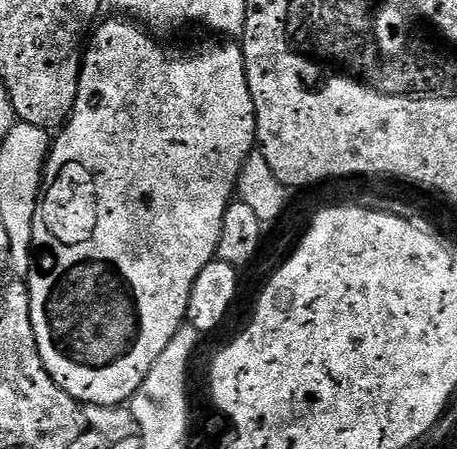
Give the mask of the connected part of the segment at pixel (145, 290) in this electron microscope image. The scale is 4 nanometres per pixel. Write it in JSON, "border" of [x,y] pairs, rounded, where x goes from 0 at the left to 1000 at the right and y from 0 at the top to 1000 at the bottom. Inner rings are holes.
{"border":[[[284,40],[249,42],[258,45],[225,42],[204,65],[184,109],[162,243],[109,323],[96,385],[96,434],[74,479],[66,541],[70,586],[61,639],[79,771],[112,842],[182,904],[254,904],[282,895],[315,842],[324,842],[324,824],[333,824],[341,797],[359,788],[368,762],[376,762],[381,746],[403,728],[420,628],[429,628],[438,601],[446,601],[446,592],[475,572],[490,477],[514,443],[530,370],[558,336],[565,307],[560,236],[551,227],[551,200],[543,200],[543,165],[527,96],[442,98],[427,111],[425,125],[398,125],[394,109],[361,107],[350,91],[335,89],[326,80],[330,73],[309,51]]]}

